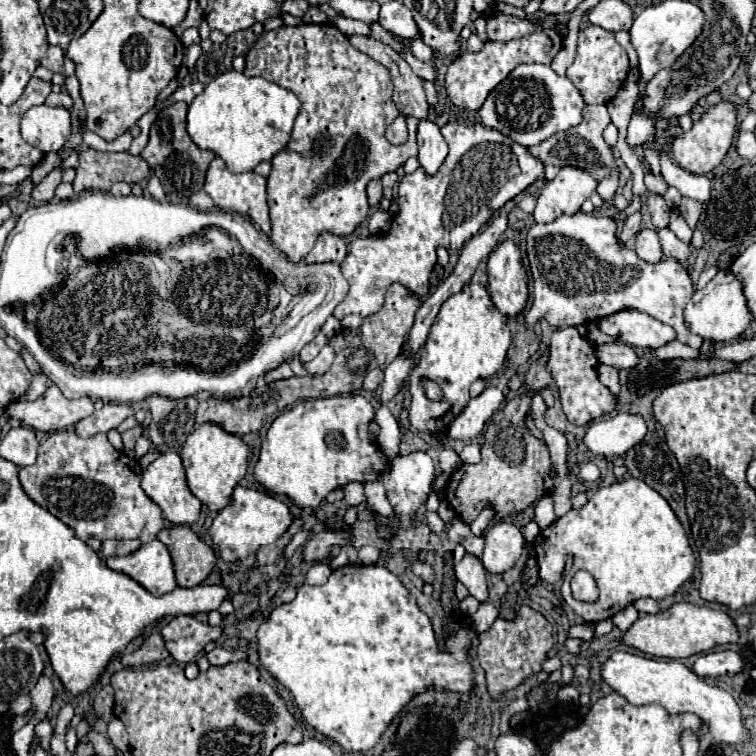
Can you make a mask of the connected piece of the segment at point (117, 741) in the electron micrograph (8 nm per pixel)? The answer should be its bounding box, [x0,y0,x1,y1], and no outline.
[109,718,129,752]

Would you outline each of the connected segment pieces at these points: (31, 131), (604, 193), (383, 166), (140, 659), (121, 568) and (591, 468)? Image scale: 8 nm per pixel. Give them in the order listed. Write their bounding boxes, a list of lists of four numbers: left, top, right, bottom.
[[21,106,71,154],[597,172,619,200],[243,24,419,262],[121,632,169,666],[105,540,175,596],[579,462,600,481]]

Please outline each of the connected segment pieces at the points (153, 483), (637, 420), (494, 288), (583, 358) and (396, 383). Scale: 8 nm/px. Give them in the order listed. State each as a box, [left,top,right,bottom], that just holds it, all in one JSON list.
[[141,452,201,526],[585,414,647,458],[487,240,527,316],[547,326,615,426],[381,356,413,402]]

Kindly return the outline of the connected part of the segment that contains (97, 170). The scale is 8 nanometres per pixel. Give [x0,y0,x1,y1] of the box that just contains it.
[73,148,149,192]

